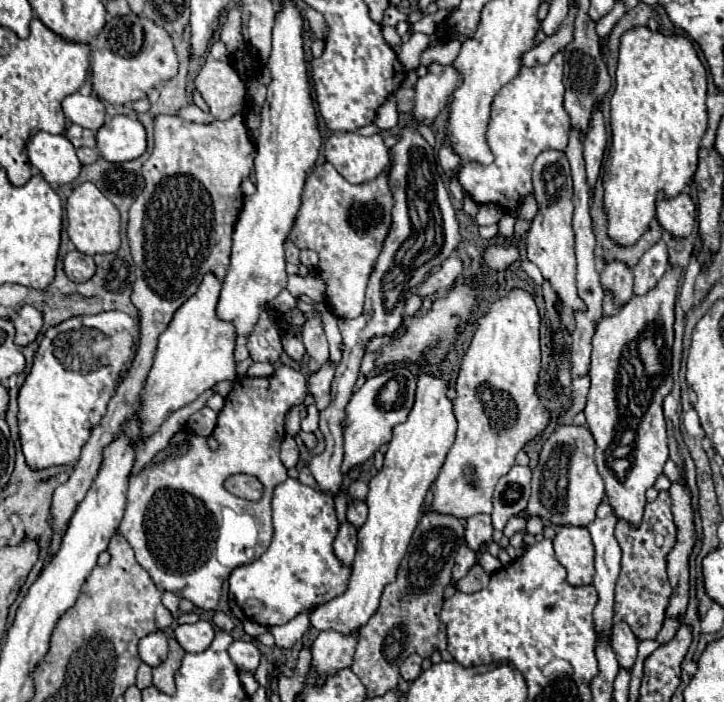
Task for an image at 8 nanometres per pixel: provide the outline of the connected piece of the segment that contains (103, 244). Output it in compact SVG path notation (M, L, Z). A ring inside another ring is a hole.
M83 182L81 186L77 186L67 198L65 210L67 210L67 236L81 254L95 256L95 254L107 254L119 250L121 244L119 210L113 206L113 202L109 202L103 196L103 192L95 184Z

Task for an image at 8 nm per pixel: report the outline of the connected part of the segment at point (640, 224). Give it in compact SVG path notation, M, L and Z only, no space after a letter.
M635 26L621 36L617 86L611 96L611 150L605 160L605 210L609 236L619 244L635 244L655 218L655 198L659 190L675 196L691 182L697 170L697 152L707 130L707 70L701 64L693 42L685 36L665 36L661 30Z

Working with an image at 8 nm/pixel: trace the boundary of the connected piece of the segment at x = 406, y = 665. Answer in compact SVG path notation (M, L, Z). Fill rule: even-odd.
M411 654L403 664L401 664L401 676L403 676L403 680L407 680L407 682L413 682L419 674L421 674L421 656L417 656L417 654Z

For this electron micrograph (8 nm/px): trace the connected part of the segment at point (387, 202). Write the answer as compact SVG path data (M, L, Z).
M325 162L305 182L291 240L297 248L309 248L319 254L319 276L327 284L327 302L339 318L357 318L363 312L367 278L389 232L391 208L393 196L387 186L387 170L371 182L349 184Z

